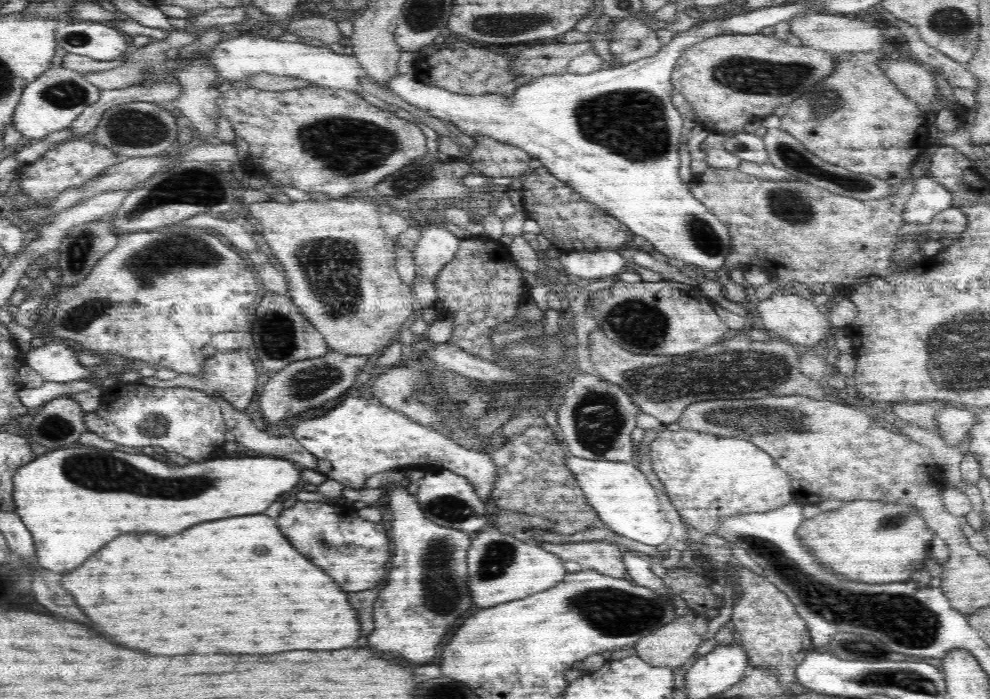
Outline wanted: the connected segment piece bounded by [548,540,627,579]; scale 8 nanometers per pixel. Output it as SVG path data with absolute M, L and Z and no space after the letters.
M606 540L583 541L577 545L552 545L548 546L548 551L563 561L578 562L582 571L598 571L617 579L626 576L620 548Z

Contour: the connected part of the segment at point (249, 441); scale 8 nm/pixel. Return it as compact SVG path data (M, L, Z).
M216 395L213 398L221 408L223 419L235 436L235 444L256 450L264 456L276 456L298 463L302 468L318 471L318 458L296 440L293 435L275 436L270 430L261 430L246 414Z

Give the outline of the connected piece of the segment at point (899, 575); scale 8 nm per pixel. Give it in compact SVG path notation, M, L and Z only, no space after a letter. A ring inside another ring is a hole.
M869 500L846 502L837 510L804 519L796 534L812 555L832 572L868 584L904 580L921 570L935 535L916 507Z

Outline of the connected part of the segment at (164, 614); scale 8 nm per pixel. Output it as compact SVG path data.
M266 514L254 516L234 516L224 520L210 520L204 524L196 524L176 536L158 538L158 536L140 536L140 534L122 534L116 540L108 542L96 556L90 556L86 564L76 568L74 572L62 576L64 588L68 588L76 602L84 608L94 624L98 624L106 634L114 636L118 644L144 650L150 654L274 654L286 650L338 650L338 648L352 648L356 640L362 636L358 612L348 602L348 594L338 588L338 584L322 570L316 568L308 558L304 558L296 548L282 536L280 528L272 518Z

